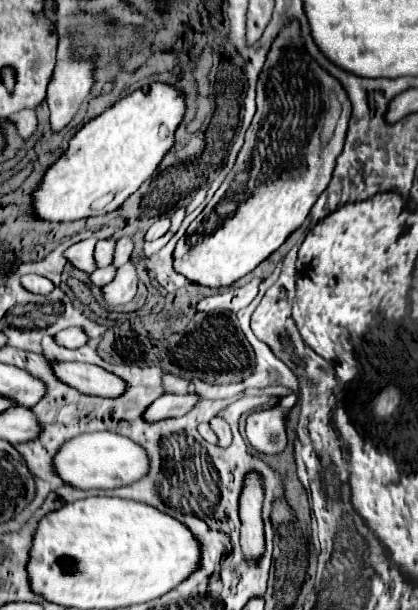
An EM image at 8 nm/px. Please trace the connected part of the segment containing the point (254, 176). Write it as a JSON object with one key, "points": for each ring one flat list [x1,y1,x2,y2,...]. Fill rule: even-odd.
{"points":[[298,24,284,26,272,44,260,72,256,104,258,110,246,132,236,166,220,184,210,204,190,222,172,254,174,270,198,286,232,286,278,250,304,224,310,208,328,186,336,156,340,156,344,146,352,106,340,82,308,56],[330,92,336,94,342,114,332,140,322,148,320,130,330,110],[238,172,244,172,244,186,238,182]]}

